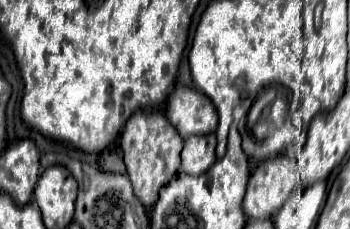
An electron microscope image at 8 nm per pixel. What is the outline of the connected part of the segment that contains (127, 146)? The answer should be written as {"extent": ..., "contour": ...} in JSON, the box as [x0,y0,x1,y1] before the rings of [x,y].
{"extent":[120,111,184,209],"contour":[[[136,111],[128,119],[128,123],[126,123],[124,131],[122,131],[120,145],[122,145],[126,171],[128,171],[128,177],[132,181],[136,199],[140,199],[140,203],[146,209],[150,209],[156,203],[158,189],[168,185],[168,181],[178,175],[182,143],[184,143],[182,137],[176,133],[176,129],[168,123],[168,119],[162,113]]]}

